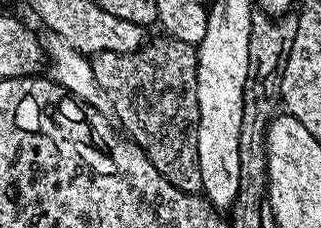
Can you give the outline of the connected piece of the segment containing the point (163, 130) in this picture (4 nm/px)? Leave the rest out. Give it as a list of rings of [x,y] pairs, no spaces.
[[[160,36],[146,41],[135,52],[99,52],[92,55],[91,61],[95,80],[99,88],[105,91],[112,117],[119,123],[120,129],[132,141],[136,142],[146,156],[155,164],[155,168],[175,188],[188,194],[201,194],[203,176],[199,172],[199,100],[197,99],[197,48],[192,42],[175,40]]]

